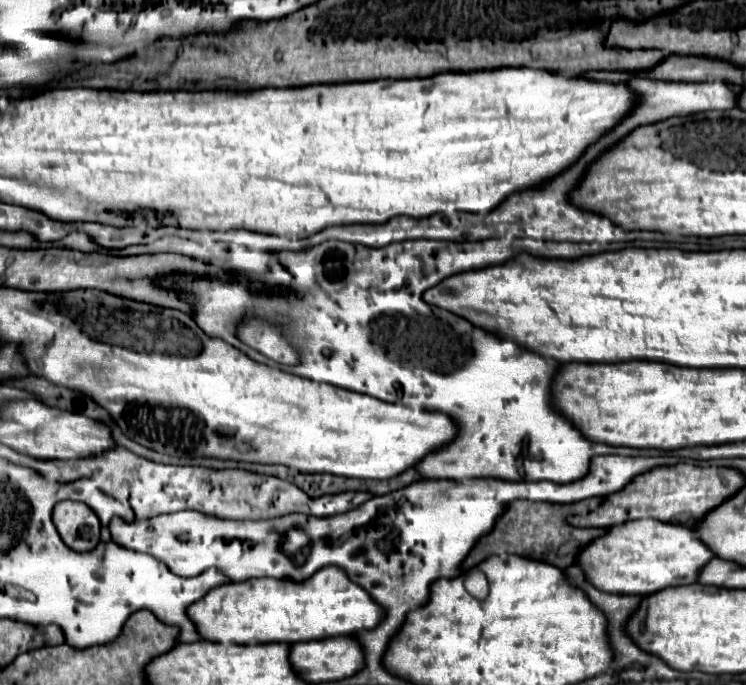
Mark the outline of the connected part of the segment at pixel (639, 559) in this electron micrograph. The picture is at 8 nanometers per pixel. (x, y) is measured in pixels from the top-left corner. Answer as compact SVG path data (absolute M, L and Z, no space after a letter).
M640 520L612 526L606 534L594 538L576 564L582 568L586 580L602 592L612 594L652 594L668 586L692 584L698 578L700 568L712 560L712 552L694 536L686 526L668 526L666 522Z

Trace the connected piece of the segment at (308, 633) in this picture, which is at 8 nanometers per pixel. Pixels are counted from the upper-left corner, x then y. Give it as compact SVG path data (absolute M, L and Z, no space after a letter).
M326 566L306 578L304 582L294 580L276 580L276 578L248 578L242 582L228 582L216 586L194 606L186 610L188 618L196 624L196 632L202 640L212 642L232 642L232 644L246 644L246 642L308 642L308 640L322 640L332 636L350 636L358 630L370 630L378 626L384 612L374 600L368 596L364 588L354 584L344 570L336 566Z

